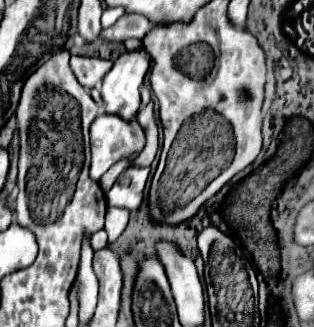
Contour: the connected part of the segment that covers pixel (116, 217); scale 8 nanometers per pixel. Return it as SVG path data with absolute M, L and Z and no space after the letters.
M108 208L104 230L108 232L108 242L110 244L116 242L118 236L124 232L124 228L128 224L128 218L130 218L128 210L124 210L124 208Z

